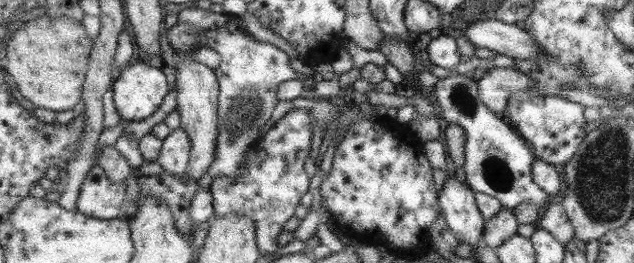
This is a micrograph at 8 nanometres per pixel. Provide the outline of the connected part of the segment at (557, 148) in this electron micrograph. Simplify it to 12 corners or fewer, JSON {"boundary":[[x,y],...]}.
{"boundary":[[533,91],[506,120],[537,160],[571,162],[587,139],[584,107]]}

